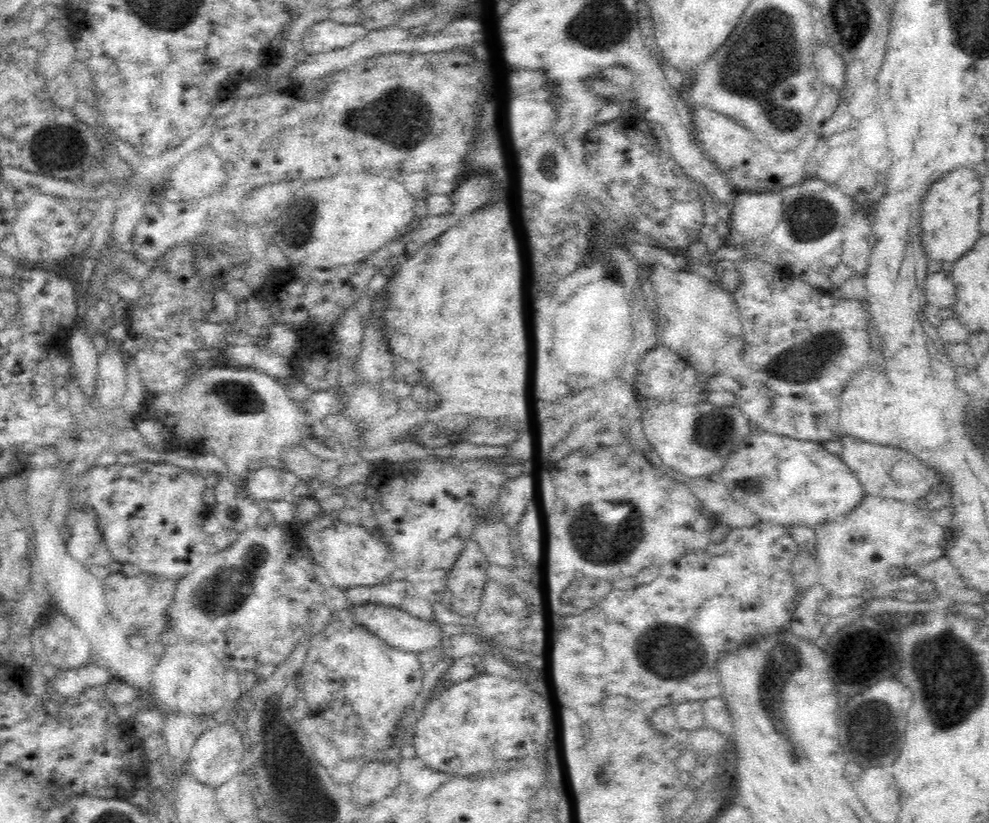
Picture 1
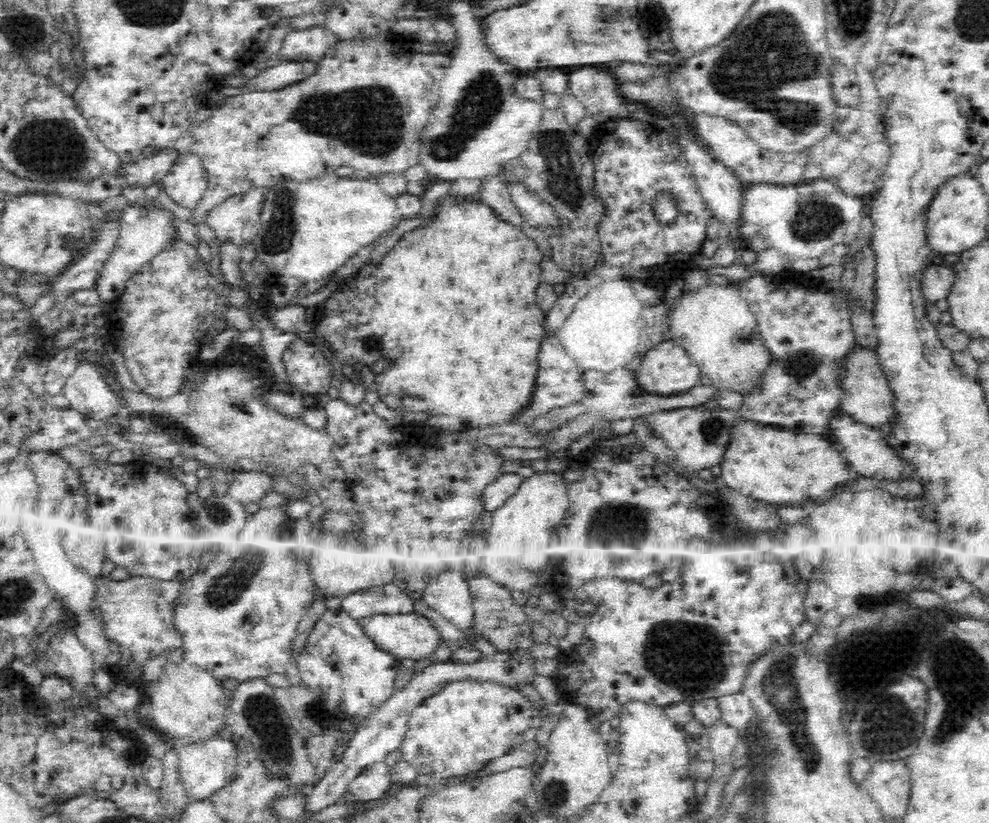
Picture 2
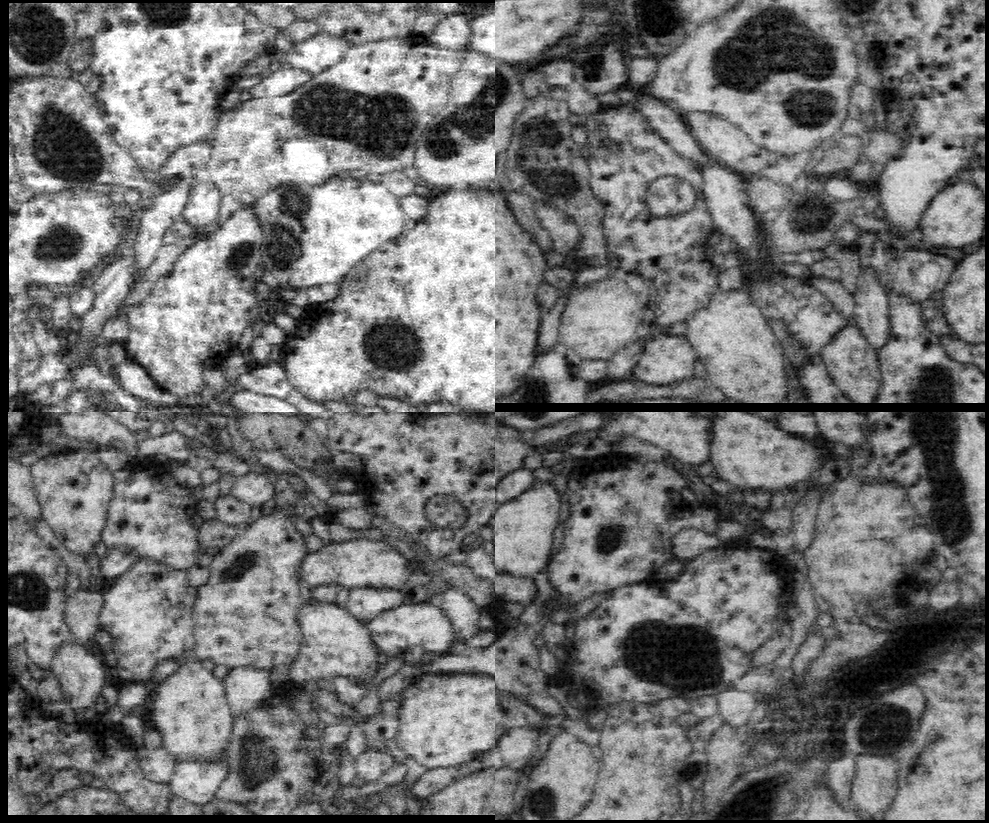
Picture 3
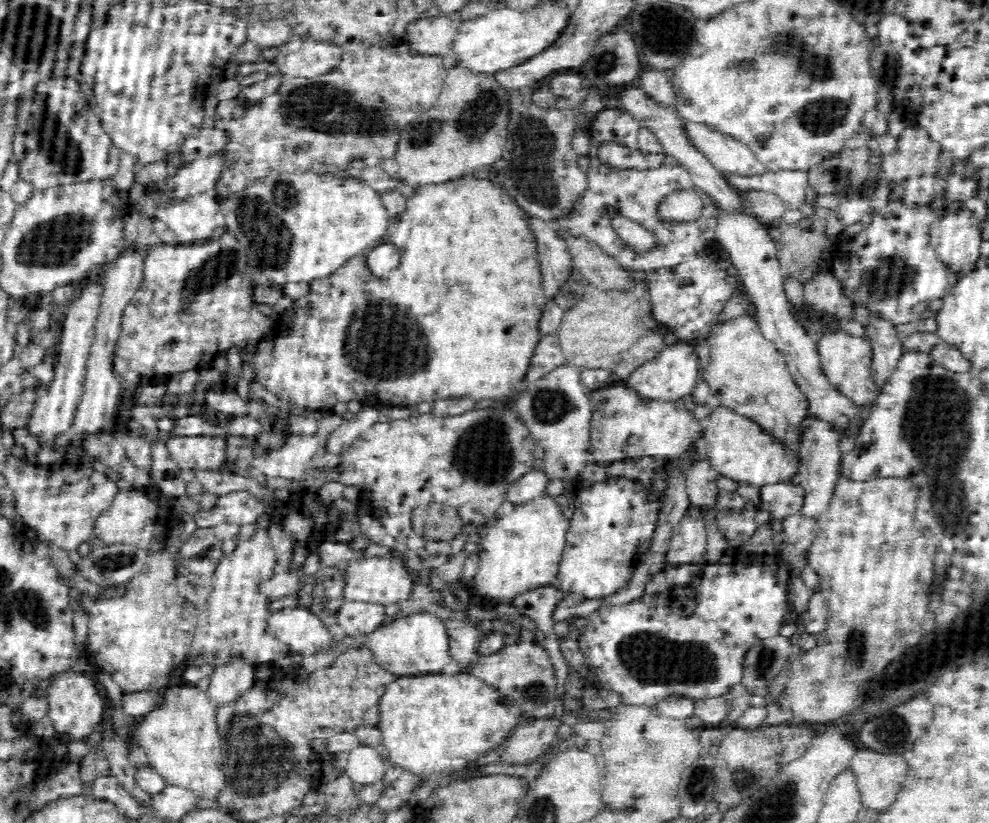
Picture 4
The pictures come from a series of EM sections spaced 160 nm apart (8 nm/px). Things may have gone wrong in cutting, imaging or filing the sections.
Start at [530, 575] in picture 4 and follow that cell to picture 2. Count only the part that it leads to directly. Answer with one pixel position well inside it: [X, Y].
[522, 534]

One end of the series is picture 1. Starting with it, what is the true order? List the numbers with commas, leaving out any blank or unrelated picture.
1, 2, 3, 4

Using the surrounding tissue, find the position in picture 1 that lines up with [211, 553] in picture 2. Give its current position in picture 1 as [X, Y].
[212, 554]

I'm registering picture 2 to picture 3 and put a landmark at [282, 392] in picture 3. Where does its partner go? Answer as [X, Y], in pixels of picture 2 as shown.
[268, 389]

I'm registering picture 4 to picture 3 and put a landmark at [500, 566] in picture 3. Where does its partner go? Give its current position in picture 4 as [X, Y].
[505, 569]

